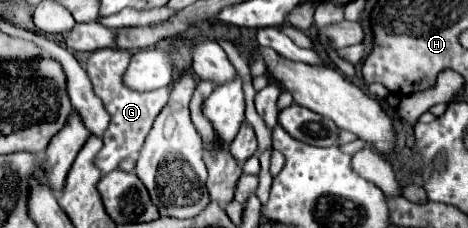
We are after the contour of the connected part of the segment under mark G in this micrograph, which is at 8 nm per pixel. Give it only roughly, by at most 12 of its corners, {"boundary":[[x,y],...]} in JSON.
{"boundary":[[92,52],[86,72],[110,114],[94,158],[102,174],[136,158],[170,88],[130,92],[132,54]]}

